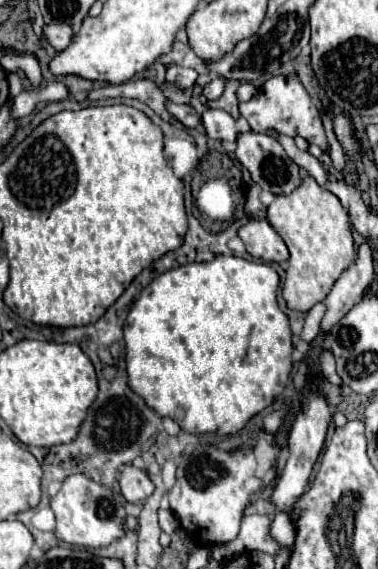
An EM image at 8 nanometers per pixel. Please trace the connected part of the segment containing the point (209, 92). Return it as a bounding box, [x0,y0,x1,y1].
[204,79,224,101]

